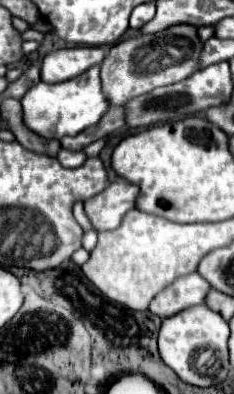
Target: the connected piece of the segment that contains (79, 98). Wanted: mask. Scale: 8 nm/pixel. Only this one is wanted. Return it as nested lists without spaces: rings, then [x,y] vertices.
[[[90,67],[90,71],[82,73],[64,83],[48,85],[40,81],[34,85],[22,99],[24,107],[24,125],[42,137],[64,137],[76,135],[82,129],[98,125],[98,121],[110,111],[110,101],[102,91],[100,83],[100,67]]]

